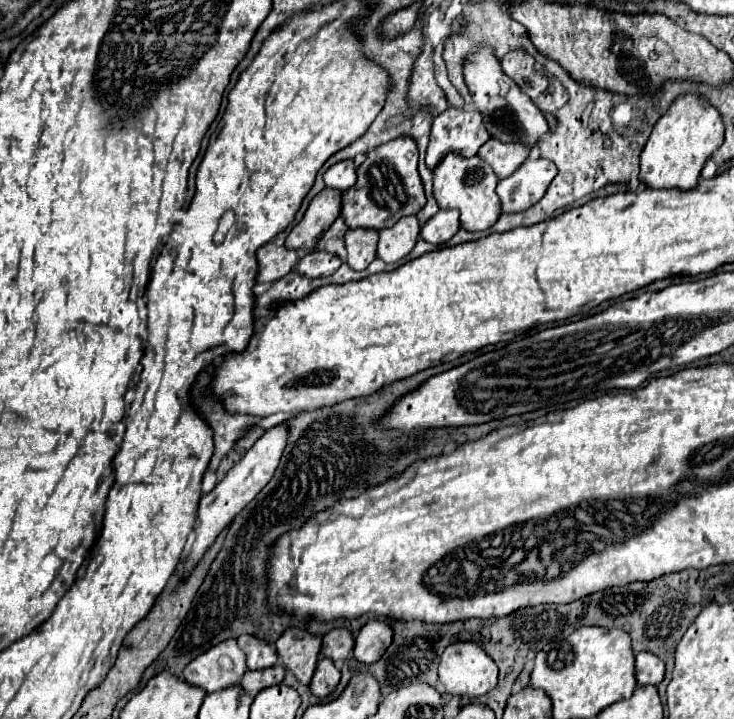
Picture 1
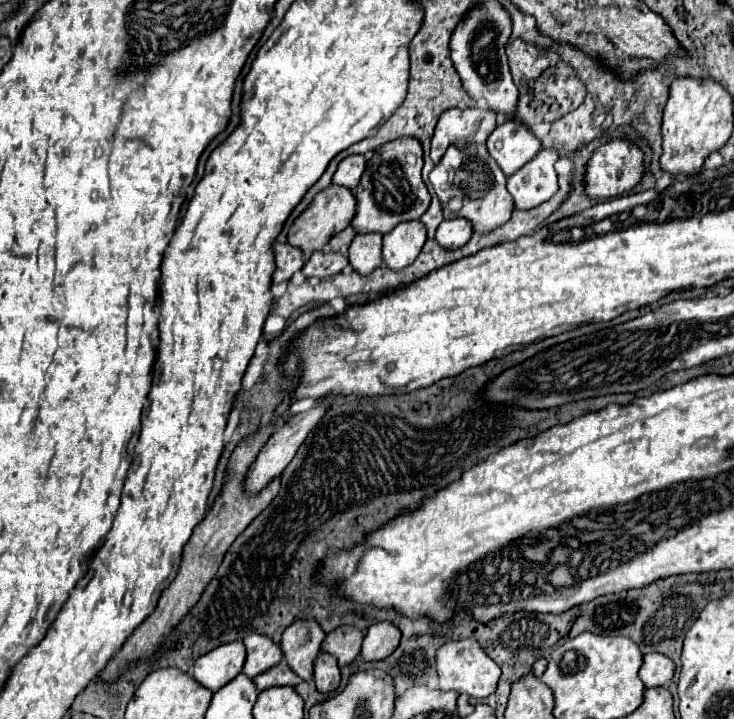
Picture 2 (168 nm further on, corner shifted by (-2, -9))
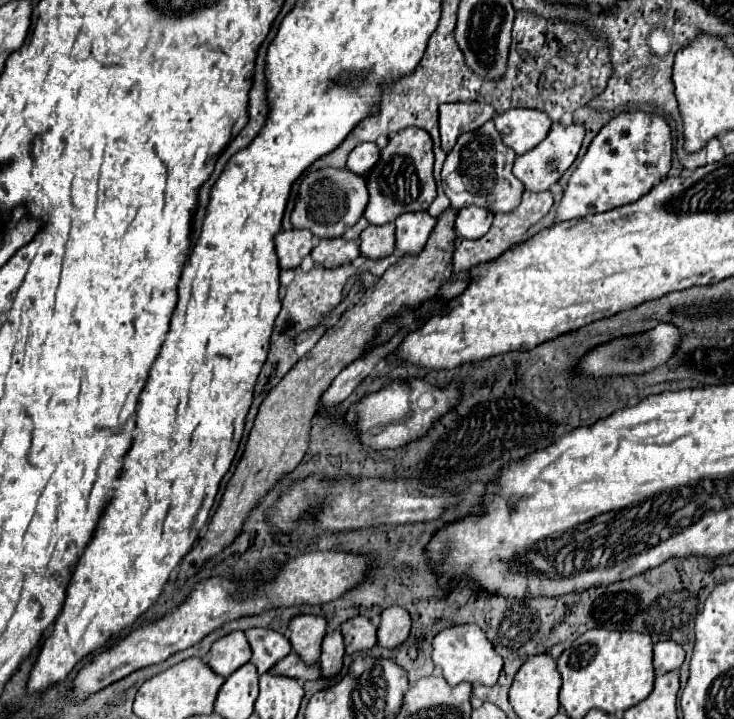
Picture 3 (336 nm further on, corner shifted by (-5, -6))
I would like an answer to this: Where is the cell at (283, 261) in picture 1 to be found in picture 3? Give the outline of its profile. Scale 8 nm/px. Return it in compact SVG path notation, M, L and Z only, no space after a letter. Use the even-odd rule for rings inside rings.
M290 229L290 231L280 231L274 239L276 243L276 253L280 259L282 269L296 269L306 255L312 251L312 233L306 229Z

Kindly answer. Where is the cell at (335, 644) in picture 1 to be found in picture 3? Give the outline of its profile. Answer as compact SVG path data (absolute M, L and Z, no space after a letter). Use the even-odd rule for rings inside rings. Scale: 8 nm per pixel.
M366 617L348 619L346 623L342 623L340 631L344 637L346 655L362 653L376 645L376 625L372 621L368 621Z

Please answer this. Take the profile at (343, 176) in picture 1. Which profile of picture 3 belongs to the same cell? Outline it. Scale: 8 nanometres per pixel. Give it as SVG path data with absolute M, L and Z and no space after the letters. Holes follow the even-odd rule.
M360 143L350 155L348 155L348 161L346 161L346 169L352 171L354 175L360 175L364 177L370 167L378 161L380 157L380 149L374 145L374 143Z

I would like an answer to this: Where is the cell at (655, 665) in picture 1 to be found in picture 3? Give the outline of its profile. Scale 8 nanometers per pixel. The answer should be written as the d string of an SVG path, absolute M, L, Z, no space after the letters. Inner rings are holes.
M664 641L654 645L654 671L658 675L676 671L680 669L682 663L684 663L684 649L678 643Z

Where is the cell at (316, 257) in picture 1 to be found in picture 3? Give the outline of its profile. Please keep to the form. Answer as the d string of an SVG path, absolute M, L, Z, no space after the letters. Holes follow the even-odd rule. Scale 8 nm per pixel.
M322 239L318 247L312 249L312 259L316 265L334 269L344 263L352 263L360 255L358 243L354 241L344 241L340 239Z

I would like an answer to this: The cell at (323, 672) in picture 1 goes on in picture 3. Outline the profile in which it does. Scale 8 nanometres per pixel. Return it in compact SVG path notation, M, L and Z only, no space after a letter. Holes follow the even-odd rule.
M334 631L332 635L324 637L322 643L322 655L320 655L320 671L324 679L334 679L342 669L342 657L344 657L344 643L340 631Z

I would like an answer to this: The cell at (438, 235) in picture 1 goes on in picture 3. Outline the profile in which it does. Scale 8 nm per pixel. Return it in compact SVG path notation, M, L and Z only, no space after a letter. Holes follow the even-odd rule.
M466 207L466 211L458 211L456 215L456 235L464 239L478 239L488 233L494 215L490 211L482 211L482 207Z

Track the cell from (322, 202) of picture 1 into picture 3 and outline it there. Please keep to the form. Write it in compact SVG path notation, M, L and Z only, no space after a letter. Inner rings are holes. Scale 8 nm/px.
M324 167L314 173L308 173L300 183L300 193L296 207L292 211L292 227L308 229L320 239L342 237L364 213L368 203L368 191L362 177L352 175L348 169Z

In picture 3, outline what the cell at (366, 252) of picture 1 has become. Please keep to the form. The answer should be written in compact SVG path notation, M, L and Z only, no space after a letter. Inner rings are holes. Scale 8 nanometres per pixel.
M394 223L368 225L360 235L360 255L366 259L382 259L394 251Z

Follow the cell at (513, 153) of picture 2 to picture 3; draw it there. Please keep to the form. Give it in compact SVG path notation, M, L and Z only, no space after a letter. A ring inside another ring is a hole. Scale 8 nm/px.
M510 109L494 119L498 133L506 147L514 149L516 155L524 155L546 139L552 121L542 111L534 109Z

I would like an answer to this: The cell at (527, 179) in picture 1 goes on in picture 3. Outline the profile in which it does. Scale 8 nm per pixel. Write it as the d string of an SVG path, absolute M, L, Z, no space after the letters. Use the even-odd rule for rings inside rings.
M554 123L548 137L540 145L536 145L536 149L528 151L526 155L516 157L514 169L512 169L514 177L520 179L524 183L524 187L526 187L526 191L530 191L530 193L548 191L564 175L564 171L574 163L574 159L576 159L576 155L580 151L582 139L584 139L584 127L582 125L572 123L568 127L562 127L562 125Z

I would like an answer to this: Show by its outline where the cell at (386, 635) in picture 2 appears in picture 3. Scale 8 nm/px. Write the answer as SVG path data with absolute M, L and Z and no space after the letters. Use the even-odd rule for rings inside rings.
M388 607L382 611L378 625L378 645L384 649L394 649L406 641L410 633L410 615L402 607Z

